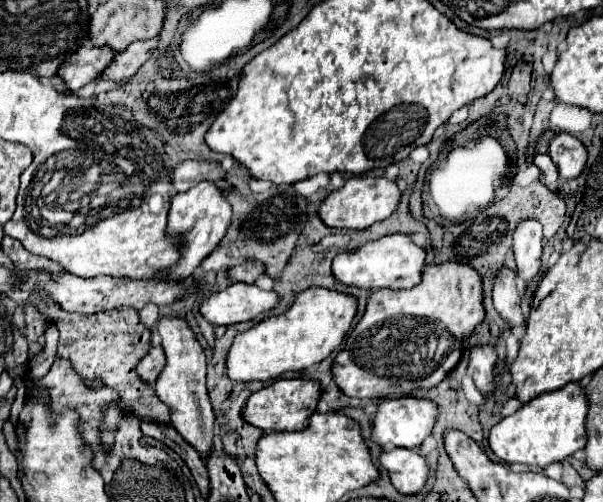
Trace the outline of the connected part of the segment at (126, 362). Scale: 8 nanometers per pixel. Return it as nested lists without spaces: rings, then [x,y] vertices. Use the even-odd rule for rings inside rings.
[[[37,301],[33,305],[41,315],[49,317],[57,329],[59,329],[59,349],[57,355],[63,359],[69,359],[73,365],[73,371],[81,377],[81,381],[95,381],[101,379],[105,387],[111,387],[117,391],[117,399],[109,403],[109,409],[105,409],[105,421],[101,421],[101,447],[105,453],[109,453],[113,445],[113,429],[121,423],[123,413],[133,413],[139,417],[139,421],[153,421],[157,425],[171,427],[171,413],[169,407],[159,401],[155,395],[155,389],[141,381],[137,375],[137,363],[141,357],[145,357],[147,349],[151,349],[151,329],[145,327],[139,319],[139,313],[135,309],[113,309],[109,313],[97,313],[97,315],[83,315],[83,313],[65,313],[63,309],[57,309],[53,301]]]

